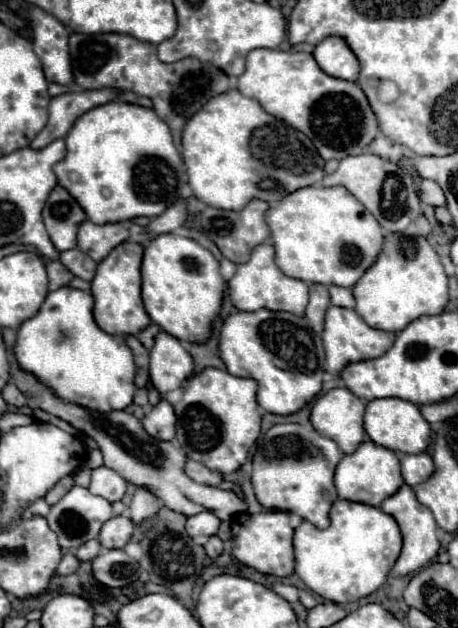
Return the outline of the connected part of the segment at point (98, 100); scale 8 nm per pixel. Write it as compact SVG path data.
M85 90L85 92L67 92L51 98L48 106L48 120L45 128L33 138L31 148L41 150L57 138L65 138L73 122L87 110L107 104L115 98L115 90Z

